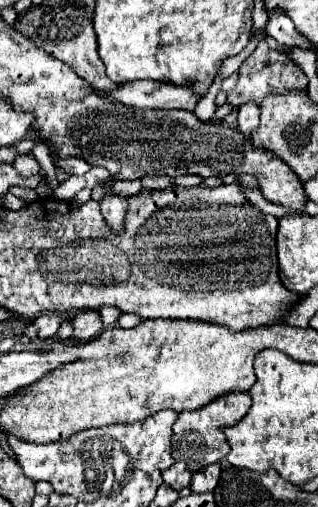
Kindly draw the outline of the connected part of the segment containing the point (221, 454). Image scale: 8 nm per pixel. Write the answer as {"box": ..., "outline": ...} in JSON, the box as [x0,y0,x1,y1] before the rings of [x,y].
{"box":[172,392,250,472],"outline":[[[232,392],[232,394],[220,396],[216,402],[210,402],[200,410],[180,412],[178,420],[174,422],[174,434],[172,434],[174,460],[184,462],[190,472],[198,472],[200,468],[226,458],[226,454],[230,452],[230,446],[226,442],[222,428],[236,424],[240,418],[244,418],[244,414],[248,410],[250,410],[250,394],[248,392]]]}

